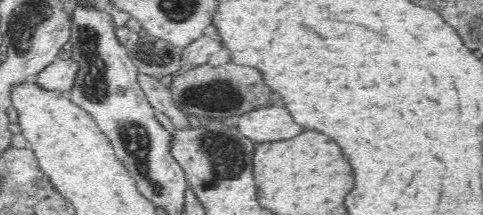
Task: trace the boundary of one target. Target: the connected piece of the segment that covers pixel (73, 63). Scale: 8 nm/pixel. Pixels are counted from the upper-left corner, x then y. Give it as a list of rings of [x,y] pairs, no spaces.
[[[58,55],[40,69],[37,80],[47,88],[68,93],[74,85],[78,68],[79,64],[76,57],[71,55],[70,58],[60,58],[60,55]]]

